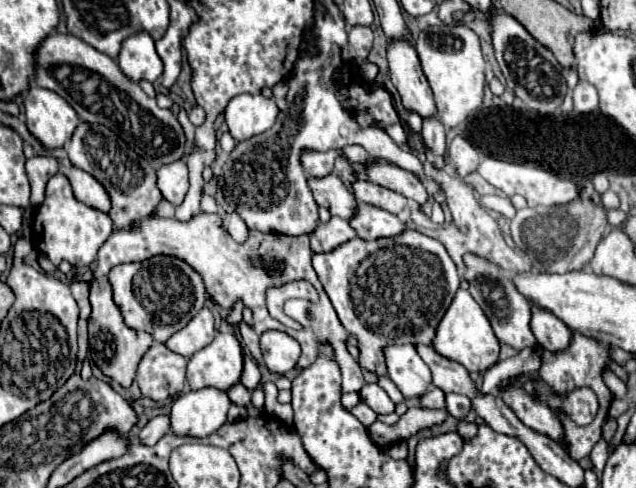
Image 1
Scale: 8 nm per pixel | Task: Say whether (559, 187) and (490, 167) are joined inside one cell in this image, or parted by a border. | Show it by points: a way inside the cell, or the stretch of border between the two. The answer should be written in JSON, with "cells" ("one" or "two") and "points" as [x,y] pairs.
{"cells":"one","points":[[558,189],[548,187]]}

